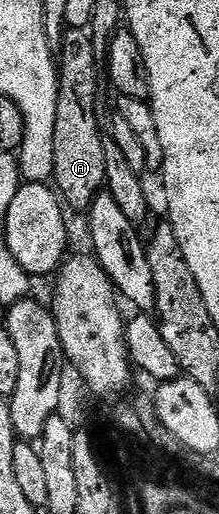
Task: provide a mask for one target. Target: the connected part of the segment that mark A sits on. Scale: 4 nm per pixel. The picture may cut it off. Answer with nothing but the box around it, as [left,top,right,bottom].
[52,27,107,213]

